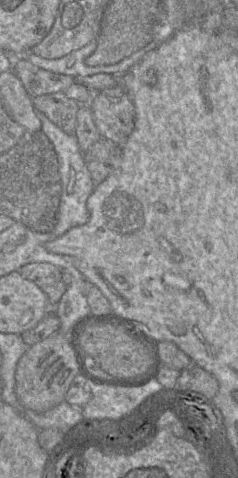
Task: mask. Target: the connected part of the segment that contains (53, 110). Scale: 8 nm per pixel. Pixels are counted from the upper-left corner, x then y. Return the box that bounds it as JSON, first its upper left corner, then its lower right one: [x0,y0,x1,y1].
[31,92,80,135]

